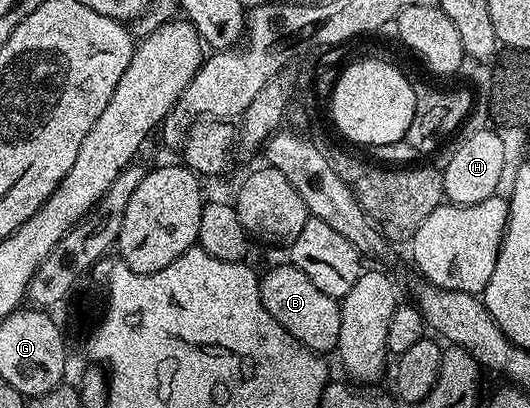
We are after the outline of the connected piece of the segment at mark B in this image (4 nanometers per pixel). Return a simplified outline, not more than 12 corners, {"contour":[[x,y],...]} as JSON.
{"contour":[[283,262],[260,276],[264,310],[304,347],[337,349],[342,305]]}

